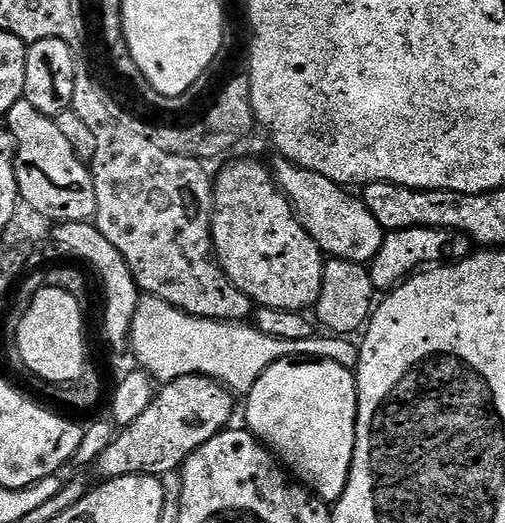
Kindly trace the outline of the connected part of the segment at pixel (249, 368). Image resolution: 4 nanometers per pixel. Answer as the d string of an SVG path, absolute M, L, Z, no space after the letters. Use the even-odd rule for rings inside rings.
M144 296L133 319L129 349L139 360L138 368L150 374L156 382L201 375L220 381L236 394L246 395L263 372L278 361L318 359L354 370L359 363L359 345L351 341L354 340L343 335L316 335L304 341L273 339L250 324L191 317L161 299Z

